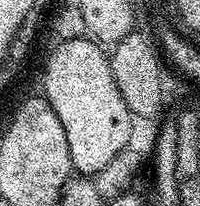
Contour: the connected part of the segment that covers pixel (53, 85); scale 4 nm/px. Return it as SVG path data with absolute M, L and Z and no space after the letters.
M87 36L63 42L55 58L49 59L45 92L61 128L65 128L71 166L83 176L100 174L125 148L133 125L133 115L113 80L111 60L104 47Z

